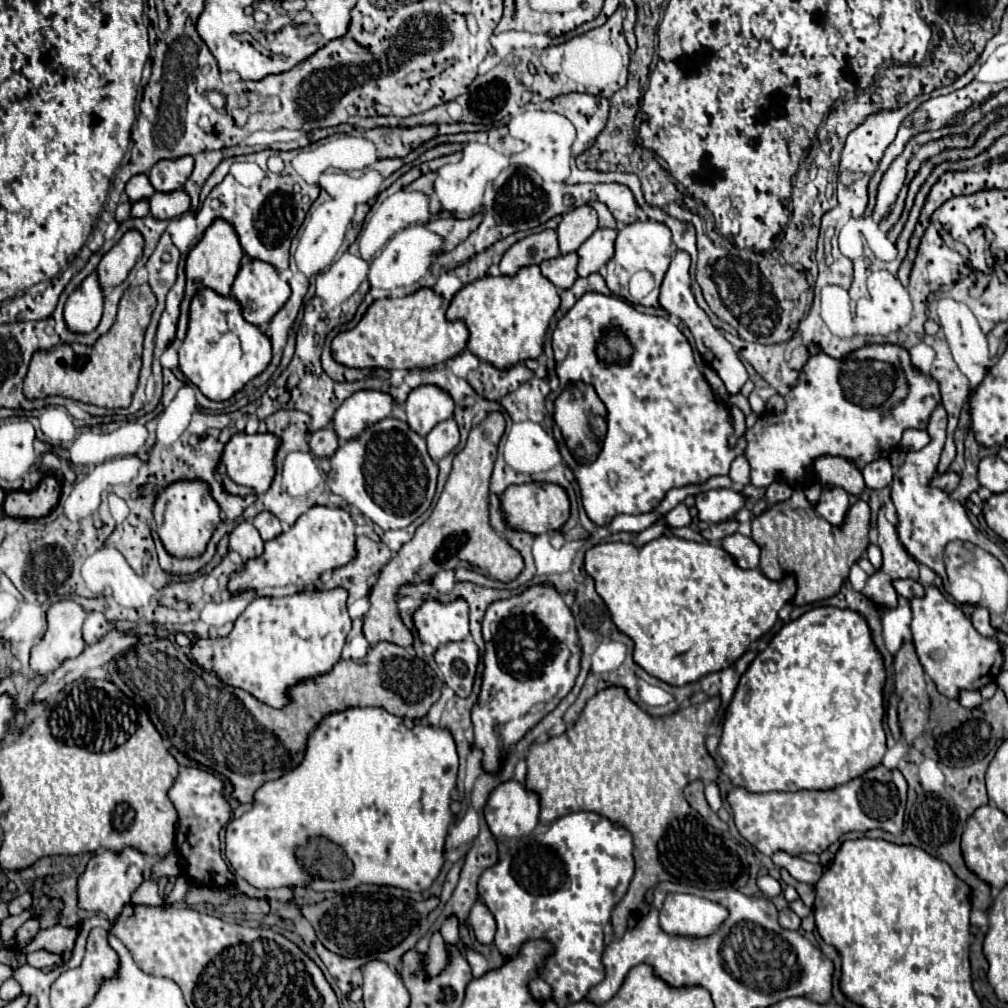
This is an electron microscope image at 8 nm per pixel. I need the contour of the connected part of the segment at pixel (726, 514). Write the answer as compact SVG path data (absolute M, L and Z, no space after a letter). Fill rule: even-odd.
M732 488L700 492L696 496L698 518L702 522L724 522L734 516L744 506L744 502L746 498Z

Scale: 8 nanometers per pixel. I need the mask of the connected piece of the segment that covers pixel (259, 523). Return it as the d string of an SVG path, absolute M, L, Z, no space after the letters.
M260 512L254 518L254 526L258 528L262 540L270 540L270 538L274 538L274 536L278 536L282 532L280 520L274 514L268 514L268 512Z

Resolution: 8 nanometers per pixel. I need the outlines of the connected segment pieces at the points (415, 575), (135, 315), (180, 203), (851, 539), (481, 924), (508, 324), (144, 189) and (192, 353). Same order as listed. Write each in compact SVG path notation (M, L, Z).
M490 412L482 420L482 424L470 430L464 450L460 450L454 456L452 472L430 518L422 526L418 526L414 538L400 548L396 558L392 558L382 568L376 584L372 586L370 610L364 616L364 636L368 638L370 646L386 640L402 648L408 648L414 642L414 636L400 622L396 610L396 590L400 584L430 580L436 574L436 570L456 568L458 564L470 566L482 572L484 576L488 574L490 578L502 582L510 582L522 572L524 560L520 558L520 552L510 542L504 542L504 538L500 538L500 534L492 530L490 514L488 514L490 476L492 476L492 466L498 454L498 442L504 434L504 428L506 428L506 420L502 412Z
M148 284L130 286L120 300L112 330L102 334L92 346L60 344L52 350L38 350L32 356L28 374L24 378L24 394L28 398L46 398L50 394L58 394L104 408L128 408L138 384L138 372L142 366L142 340L154 308L156 296Z
M176 190L176 194L160 194L156 192L150 198L150 214L158 220L170 220L184 214L190 208L190 198L184 190Z
M794 490L792 498L774 504L770 510L762 512L752 520L752 540L760 546L760 570L770 580L780 580L786 572L794 572L798 580L798 592L794 602L808 604L834 596L846 582L850 566L858 562L868 546L868 526L870 526L870 506L858 500L846 512L840 526L834 526L820 518L802 490Z
M478 900L472 910L470 910L470 918L468 918L478 942L482 944L490 944L494 940L496 934L496 920L492 916L492 912L484 906L482 900Z
M522 266L514 276L484 276L458 290L446 312L448 320L462 320L470 332L468 350L496 368L538 358L550 318L560 306L558 288L542 276L540 266Z
M136 174L126 184L126 194L130 202L138 202L142 198L150 198L156 190L152 190L152 184L148 182L148 174Z
M212 288L196 292L190 304L190 324L178 350L180 370L210 400L228 400L248 380L256 378L270 364L270 340L242 316L242 306L232 296L216 294Z

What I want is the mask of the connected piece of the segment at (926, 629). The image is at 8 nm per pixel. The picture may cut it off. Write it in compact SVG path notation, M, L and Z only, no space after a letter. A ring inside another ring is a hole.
M928 586L922 600L912 598L910 606L914 606L910 624L912 642L916 646L920 664L934 680L942 696L958 700L960 690L982 690L986 684L996 682L1004 662L1002 646L996 640L978 634L964 610L946 600L946 596L936 586Z

